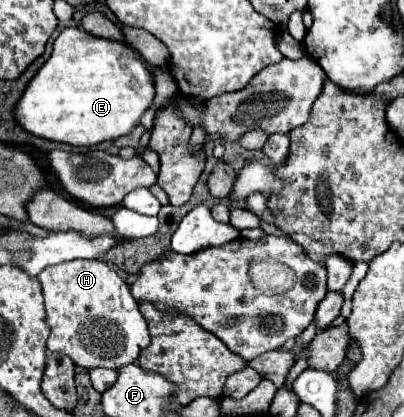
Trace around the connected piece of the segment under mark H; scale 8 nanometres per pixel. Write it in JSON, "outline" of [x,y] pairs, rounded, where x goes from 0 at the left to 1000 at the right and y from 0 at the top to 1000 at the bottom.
{"outline":[[[173,624],[153,633],[134,633],[109,643],[94,657],[94,671],[109,695],[109,724],[114,724],[114,772],[124,782],[124,811],[119,811],[119,839],[153,844],[183,863],[188,878],[203,878],[213,887],[233,882],[302,882],[327,873],[347,844],[371,825],[371,801],[356,758],[347,753],[342,724],[322,705],[322,686],[287,657],[277,638],[248,624]]]}

